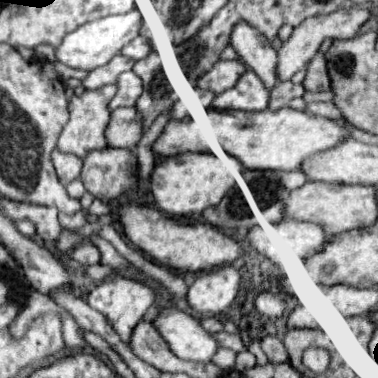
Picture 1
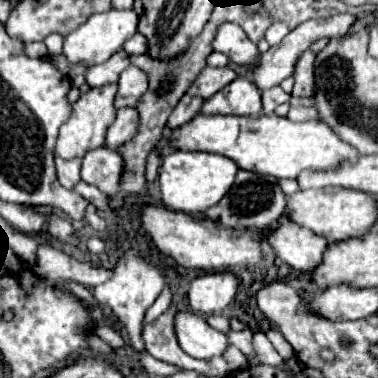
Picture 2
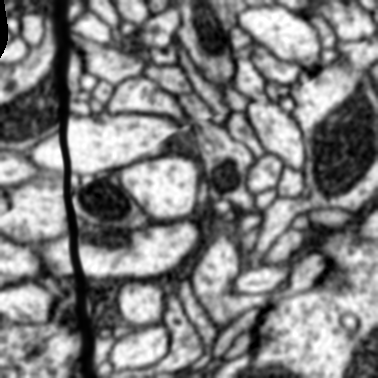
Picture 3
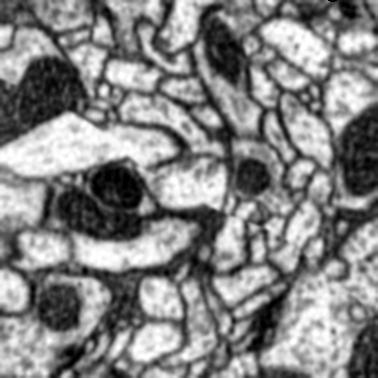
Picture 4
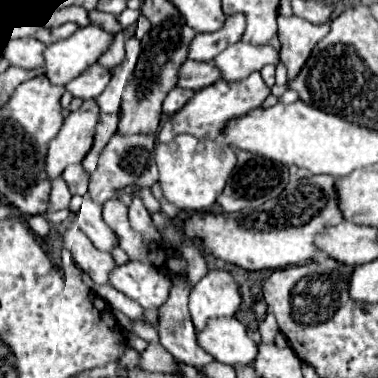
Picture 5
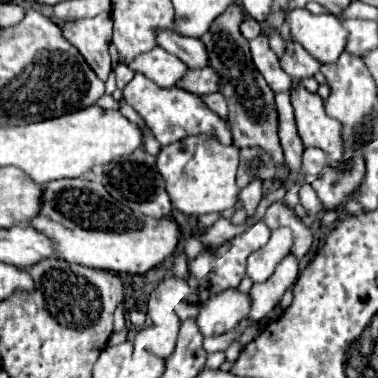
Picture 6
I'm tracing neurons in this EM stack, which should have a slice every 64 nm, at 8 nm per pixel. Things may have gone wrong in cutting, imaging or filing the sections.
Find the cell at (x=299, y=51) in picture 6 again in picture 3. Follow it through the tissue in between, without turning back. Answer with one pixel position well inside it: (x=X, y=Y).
(x=275, y=70)

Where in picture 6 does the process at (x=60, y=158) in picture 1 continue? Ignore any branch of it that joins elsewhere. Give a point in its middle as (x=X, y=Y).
(x=307, y=199)

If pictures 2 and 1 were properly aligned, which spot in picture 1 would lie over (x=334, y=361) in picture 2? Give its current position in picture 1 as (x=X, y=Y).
(x=323, y=366)

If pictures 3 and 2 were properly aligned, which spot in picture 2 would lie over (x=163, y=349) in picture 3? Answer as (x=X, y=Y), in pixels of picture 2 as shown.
(x=184, y=343)

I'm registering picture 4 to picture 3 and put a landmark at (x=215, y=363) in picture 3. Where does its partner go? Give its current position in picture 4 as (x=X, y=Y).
(x=233, y=351)

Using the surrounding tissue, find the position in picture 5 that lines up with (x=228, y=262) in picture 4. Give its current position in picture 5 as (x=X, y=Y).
(x=144, y=256)

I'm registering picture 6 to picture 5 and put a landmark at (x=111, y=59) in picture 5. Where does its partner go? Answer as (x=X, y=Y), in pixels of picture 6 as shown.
(x=273, y=39)

